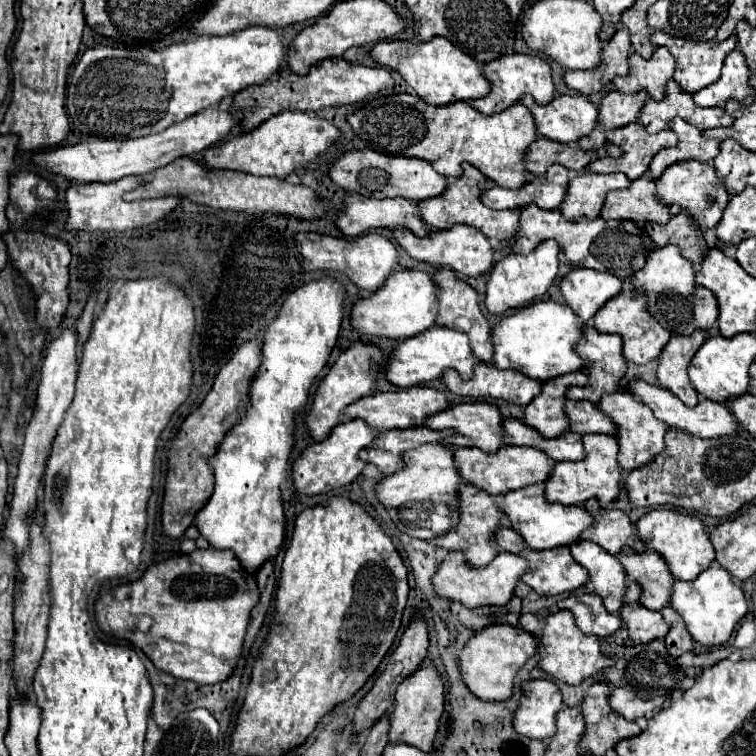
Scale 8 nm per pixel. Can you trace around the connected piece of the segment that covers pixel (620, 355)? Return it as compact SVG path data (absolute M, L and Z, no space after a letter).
M586 325L586 339L582 339L576 349L588 361L586 371L588 371L590 383L586 387L570 387L568 393L566 393L566 397L568 399L574 399L574 401L586 399L586 401L598 403L604 393L616 393L618 387L620 387L620 381L626 375L626 367L628 367L626 365L626 359L624 359L624 339L620 335L598 333L594 327Z

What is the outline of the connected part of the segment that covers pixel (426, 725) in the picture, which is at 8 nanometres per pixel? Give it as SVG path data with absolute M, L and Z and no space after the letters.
M424 661L418 671L410 677L406 677L398 691L396 691L396 701L394 701L394 711L392 711L392 727L388 733L390 741L404 741L410 743L422 751L432 749L432 741L438 731L438 721L444 711L444 683L434 667L434 663Z

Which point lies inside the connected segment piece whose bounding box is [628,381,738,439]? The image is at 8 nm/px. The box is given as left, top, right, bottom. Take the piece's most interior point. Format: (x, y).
(708, 419)

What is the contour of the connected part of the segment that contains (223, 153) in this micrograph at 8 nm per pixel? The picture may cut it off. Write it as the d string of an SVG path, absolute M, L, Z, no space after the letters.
M282 111L254 131L210 147L204 153L204 165L210 169L234 169L252 175L288 177L296 169L308 167L320 153L328 151L340 139L340 135L340 129L324 117L310 115L306 111Z

